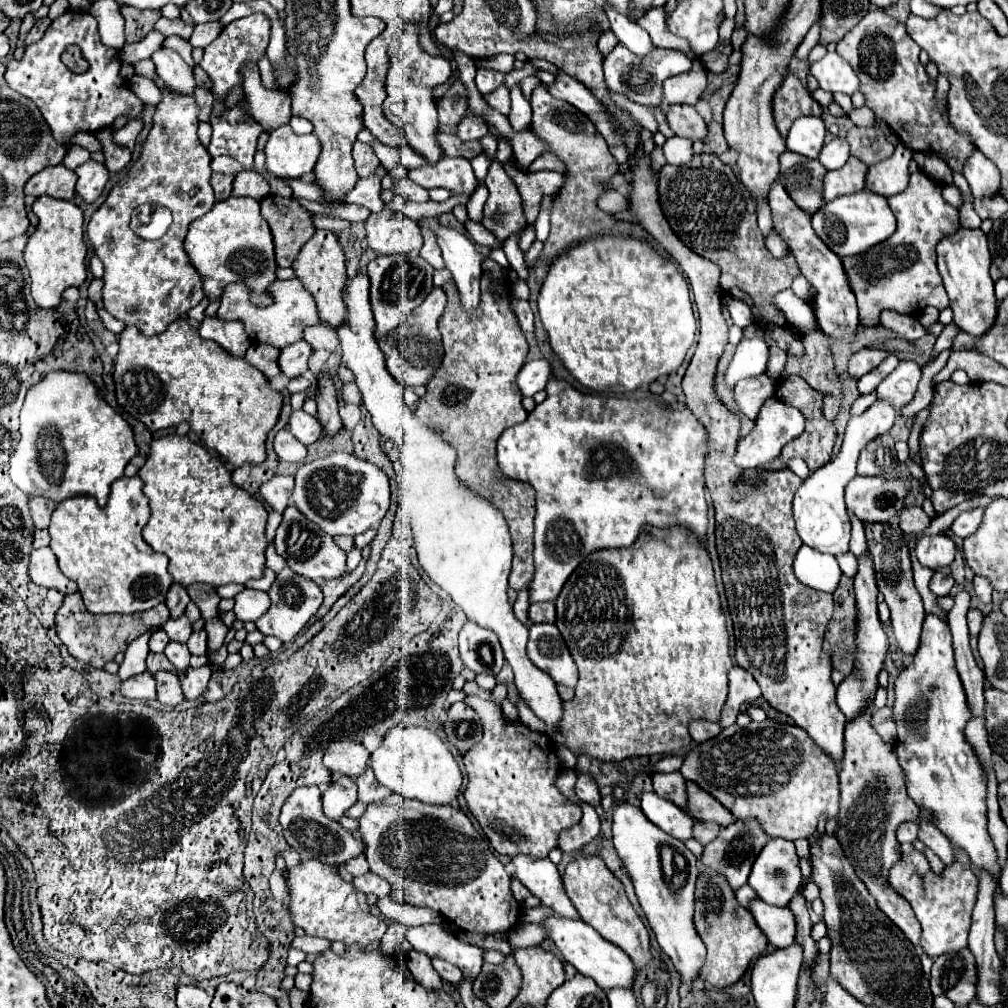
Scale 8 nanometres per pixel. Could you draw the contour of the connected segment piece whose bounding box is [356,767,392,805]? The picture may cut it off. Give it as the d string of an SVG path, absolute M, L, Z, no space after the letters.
M366 767L366 771L356 779L358 783L358 801L362 803L378 803L378 801L384 801L392 791L384 785L380 785L372 773L370 767Z

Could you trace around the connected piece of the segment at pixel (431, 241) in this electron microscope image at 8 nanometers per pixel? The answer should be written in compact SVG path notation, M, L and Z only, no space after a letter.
M422 227L422 235L424 235L424 247L420 251L420 257L424 257L434 269L442 269L444 261L440 257L440 247L438 247L436 235L428 233L428 229L424 229L424 227Z

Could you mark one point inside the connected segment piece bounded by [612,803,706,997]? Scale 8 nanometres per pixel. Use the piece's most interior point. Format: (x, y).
(638, 842)

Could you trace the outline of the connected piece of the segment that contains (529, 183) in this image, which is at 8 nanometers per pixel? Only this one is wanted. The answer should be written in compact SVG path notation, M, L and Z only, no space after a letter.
M510 161L504 165L504 169L506 169L506 173L510 173L510 177L516 181L516 185L520 189L520 195L524 199L524 211L526 211L528 223L536 221L542 197L558 193L560 187L564 185L564 175L560 175L556 171L522 173L522 171L514 169Z

